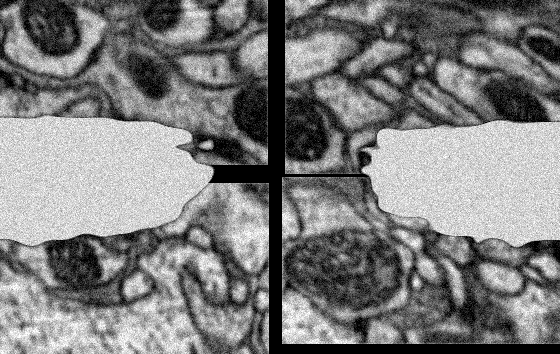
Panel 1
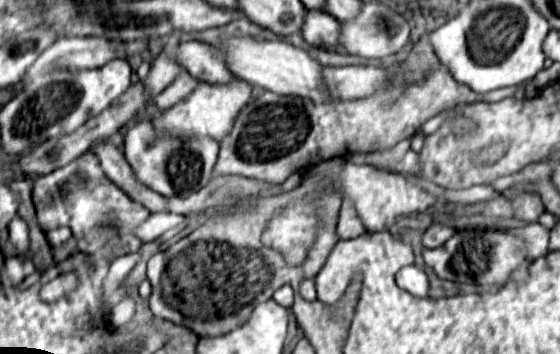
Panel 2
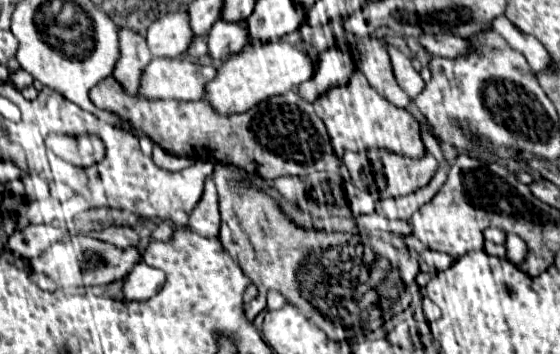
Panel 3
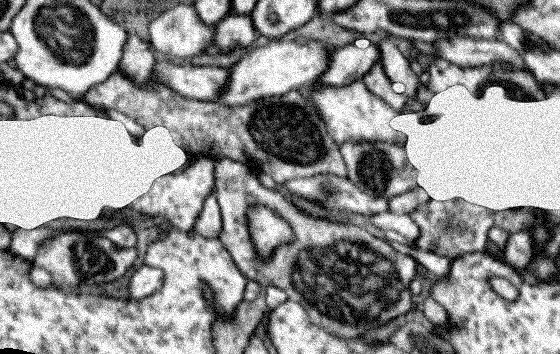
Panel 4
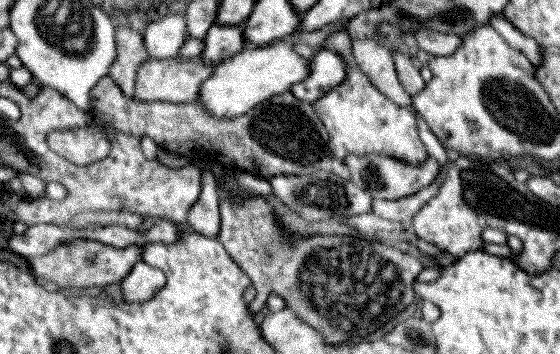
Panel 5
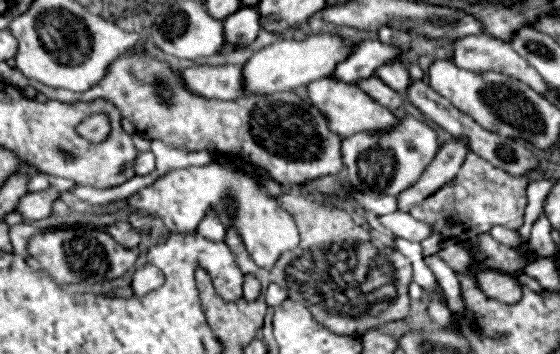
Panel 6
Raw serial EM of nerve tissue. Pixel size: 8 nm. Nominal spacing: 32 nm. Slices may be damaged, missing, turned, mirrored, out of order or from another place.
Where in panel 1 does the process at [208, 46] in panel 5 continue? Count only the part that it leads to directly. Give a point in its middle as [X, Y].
[230, 15]

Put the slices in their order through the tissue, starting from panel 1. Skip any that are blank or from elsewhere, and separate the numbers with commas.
1, 6, 2, 4, 3, 5

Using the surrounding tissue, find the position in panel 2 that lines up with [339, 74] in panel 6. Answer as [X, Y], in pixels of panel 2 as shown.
[220, 74]

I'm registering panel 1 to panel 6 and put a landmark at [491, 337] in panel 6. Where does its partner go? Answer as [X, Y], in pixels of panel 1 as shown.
[493, 327]

